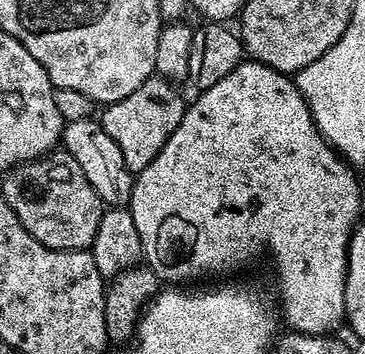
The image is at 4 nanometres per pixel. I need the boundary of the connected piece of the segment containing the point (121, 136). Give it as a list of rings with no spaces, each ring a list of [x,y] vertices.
[[[152,75],[134,94],[126,94],[118,102],[107,105],[103,109],[104,116],[99,117],[100,125],[114,138],[118,150],[122,150],[122,162],[126,162],[129,172],[140,172],[154,158],[158,156],[158,150],[166,146],[170,134],[178,130],[178,122],[182,122],[186,100],[180,97],[180,92],[175,83],[165,80],[162,76]]]

